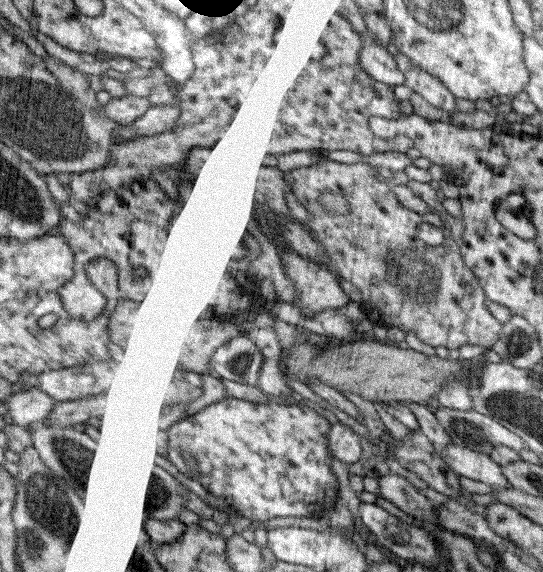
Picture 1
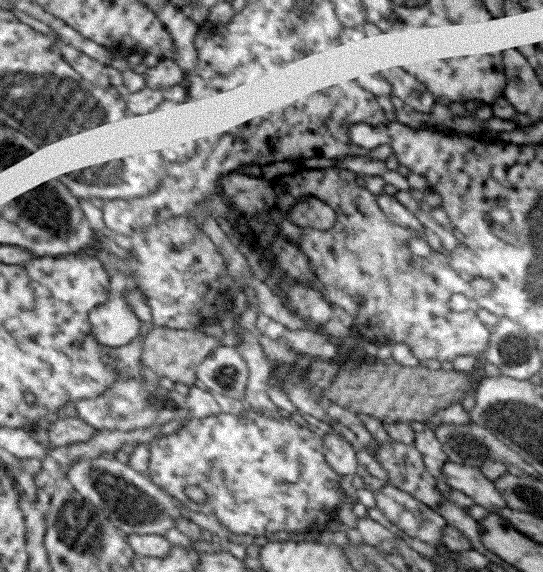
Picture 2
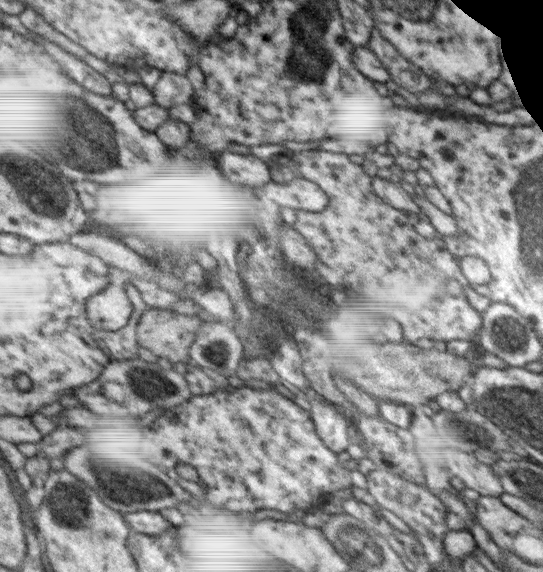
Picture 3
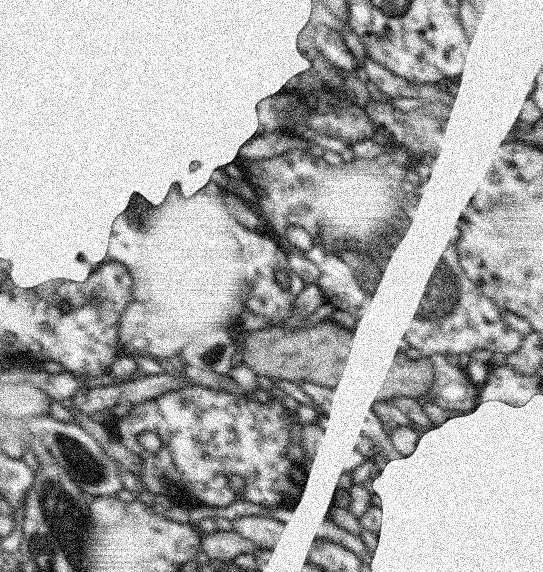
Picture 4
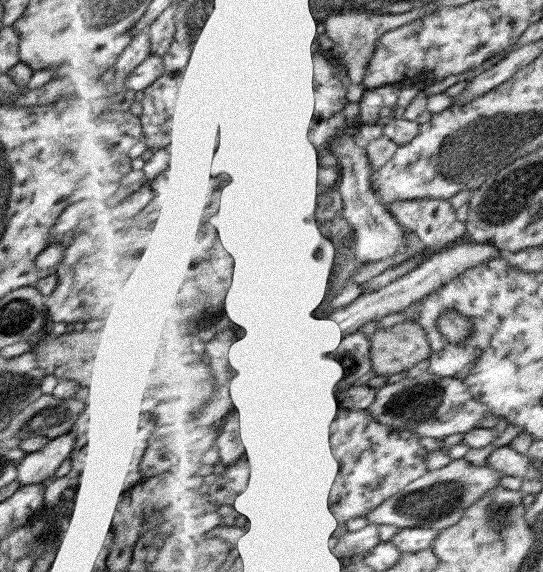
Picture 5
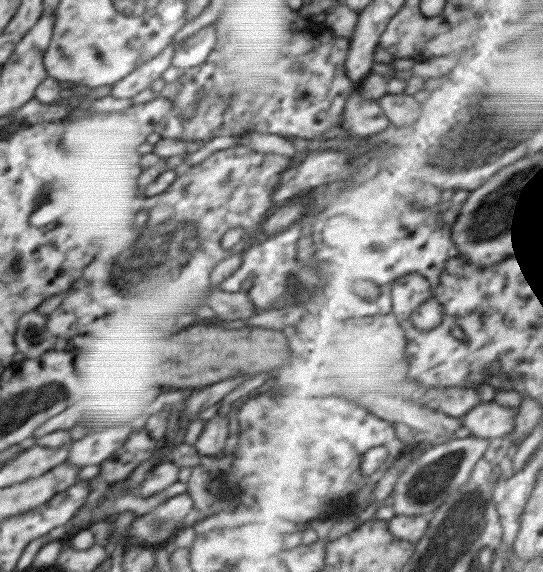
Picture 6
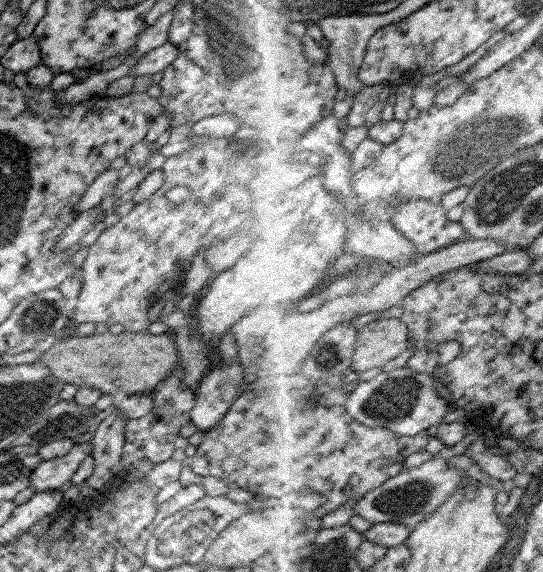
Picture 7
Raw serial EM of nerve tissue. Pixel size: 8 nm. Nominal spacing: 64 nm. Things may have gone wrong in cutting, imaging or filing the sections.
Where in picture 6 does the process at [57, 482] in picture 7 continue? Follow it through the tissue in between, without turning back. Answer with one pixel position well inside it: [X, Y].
[90, 451]

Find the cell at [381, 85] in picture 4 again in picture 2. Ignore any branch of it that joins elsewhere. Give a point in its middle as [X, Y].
[404, 86]

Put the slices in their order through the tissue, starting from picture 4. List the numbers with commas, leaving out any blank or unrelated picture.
4, 6, 1, 2, 3, 5, 7

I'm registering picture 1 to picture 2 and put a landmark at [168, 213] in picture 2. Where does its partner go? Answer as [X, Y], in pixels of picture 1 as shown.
[134, 184]

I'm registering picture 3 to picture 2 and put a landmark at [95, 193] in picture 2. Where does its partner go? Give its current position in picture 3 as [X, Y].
[90, 179]

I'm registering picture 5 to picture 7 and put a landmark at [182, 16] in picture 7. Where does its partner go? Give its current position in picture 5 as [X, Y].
[160, 33]

